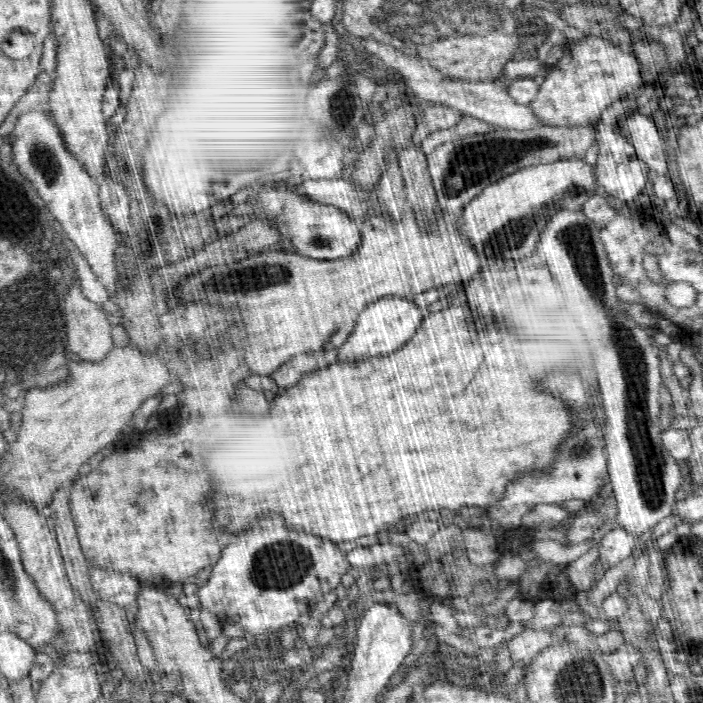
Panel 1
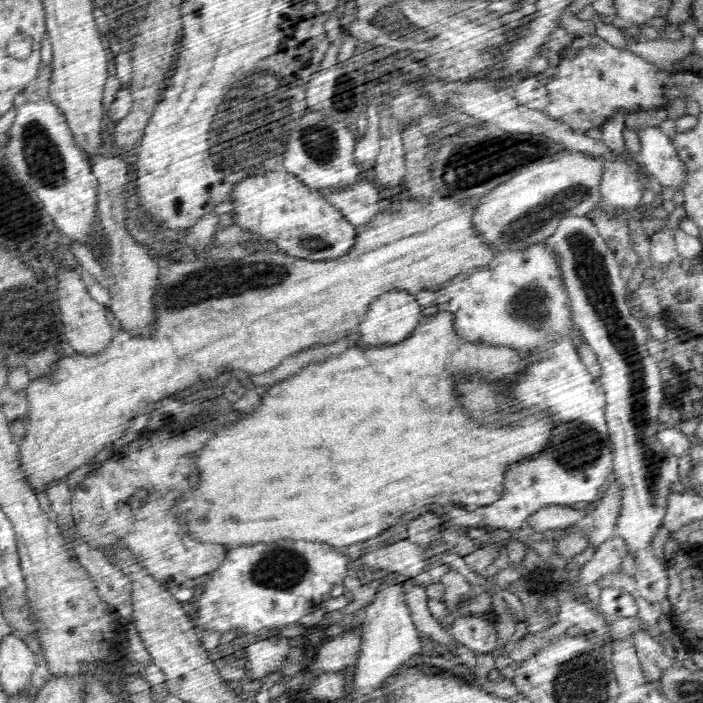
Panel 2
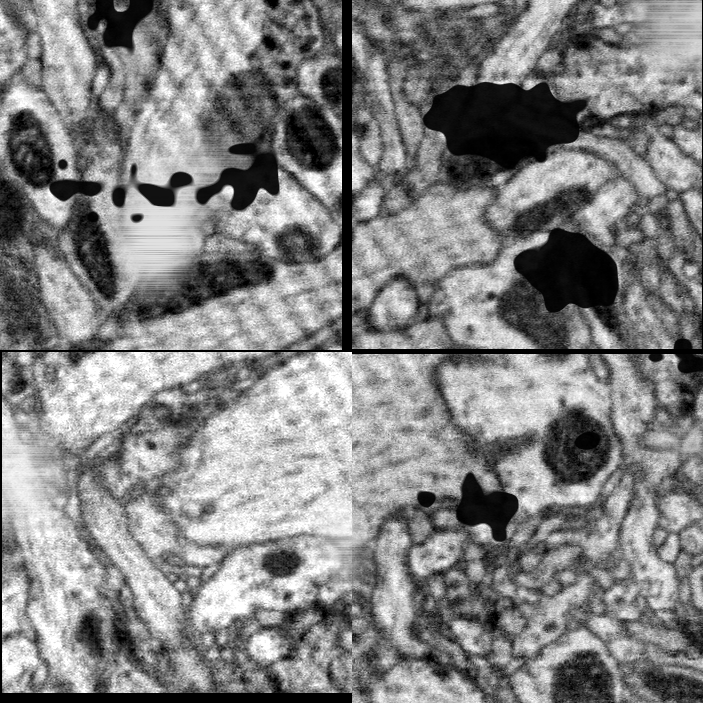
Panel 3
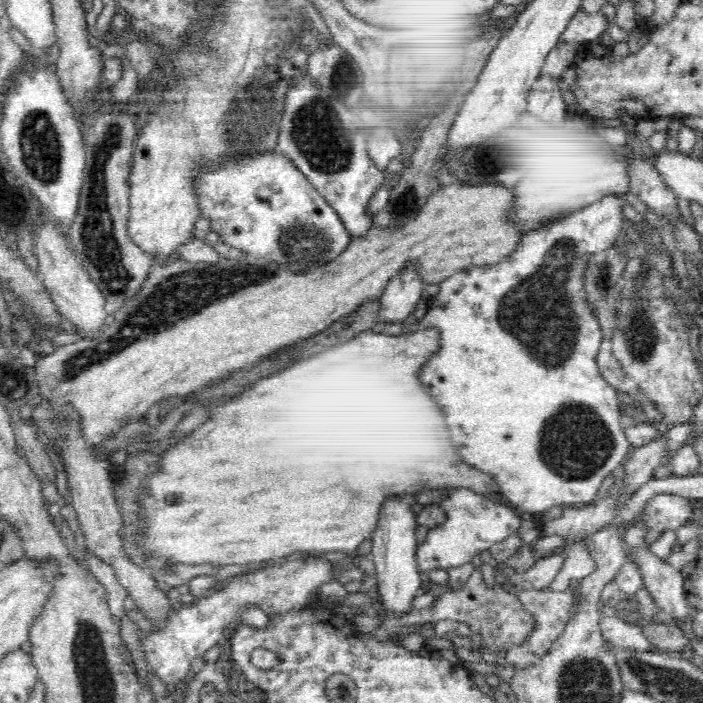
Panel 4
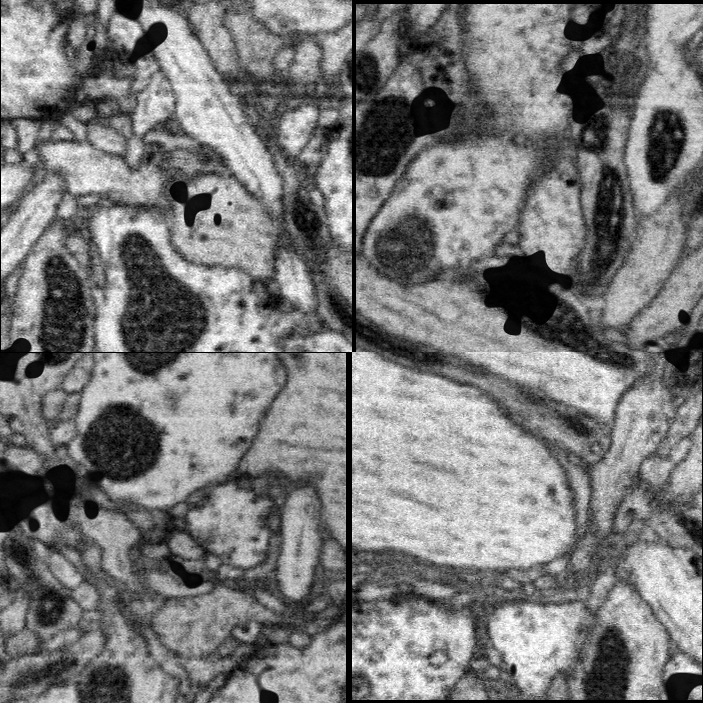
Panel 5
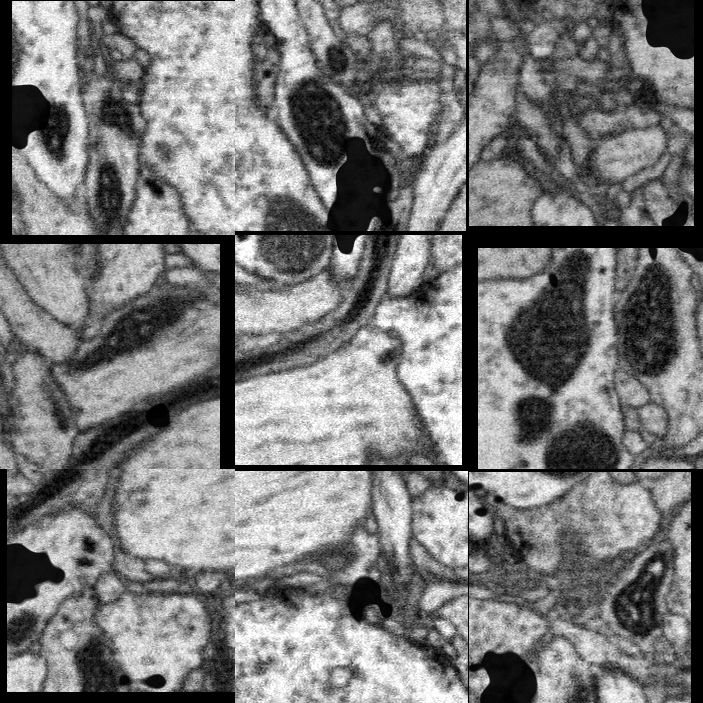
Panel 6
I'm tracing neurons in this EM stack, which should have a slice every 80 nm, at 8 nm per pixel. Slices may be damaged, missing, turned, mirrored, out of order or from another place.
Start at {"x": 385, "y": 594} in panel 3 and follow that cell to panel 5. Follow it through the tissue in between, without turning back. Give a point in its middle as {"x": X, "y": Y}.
{"x": 301, "y": 544}

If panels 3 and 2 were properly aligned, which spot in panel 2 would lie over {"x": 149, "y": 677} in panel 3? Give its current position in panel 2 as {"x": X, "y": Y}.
{"x": 147, "y": 688}

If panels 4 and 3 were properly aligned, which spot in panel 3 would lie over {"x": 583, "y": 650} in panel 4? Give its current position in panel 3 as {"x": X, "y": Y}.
{"x": 583, "y": 652}

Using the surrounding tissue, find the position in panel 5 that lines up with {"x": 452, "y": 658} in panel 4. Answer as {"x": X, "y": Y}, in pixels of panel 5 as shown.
{"x": 244, "y": 659}

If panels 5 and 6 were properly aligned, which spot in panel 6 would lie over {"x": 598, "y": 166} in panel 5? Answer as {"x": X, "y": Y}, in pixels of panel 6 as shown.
{"x": 120, "y": 162}

